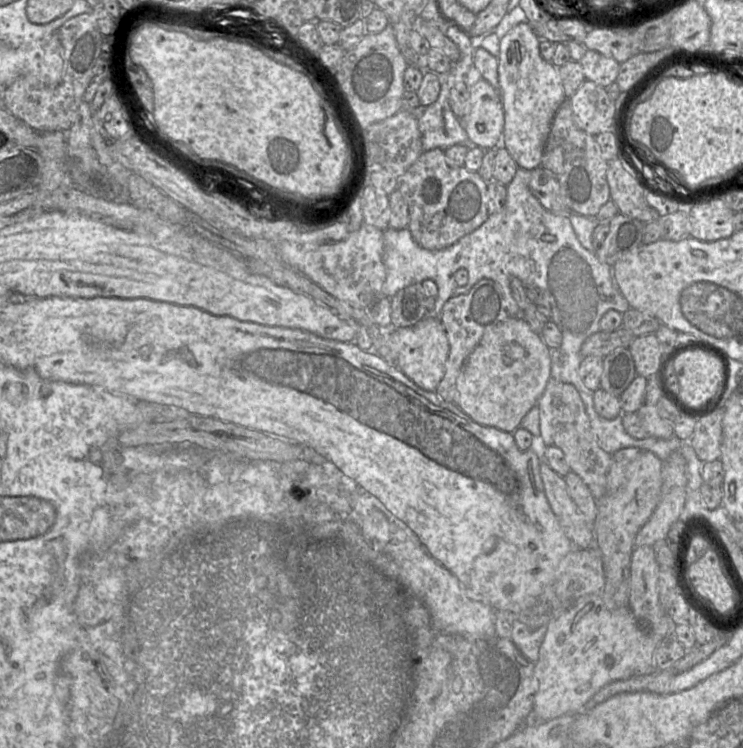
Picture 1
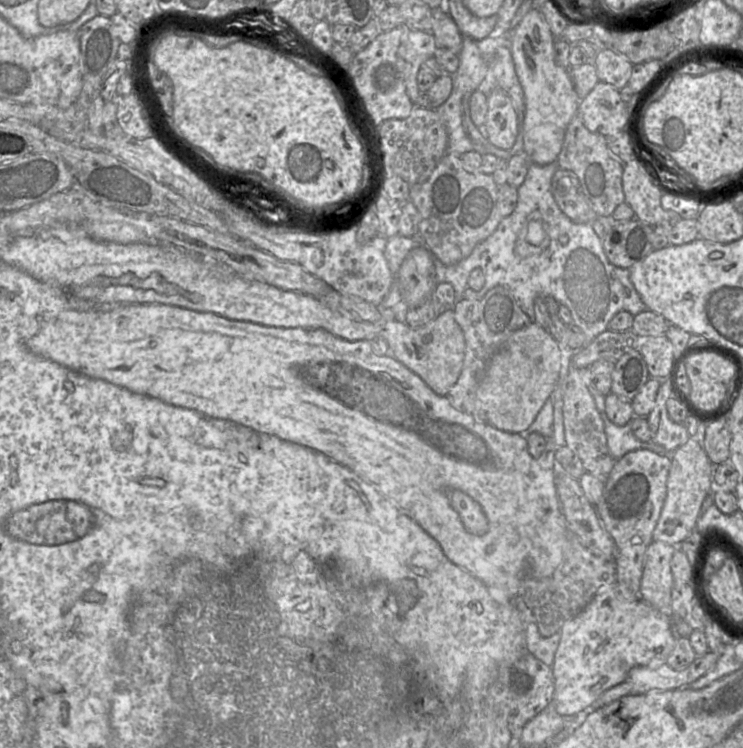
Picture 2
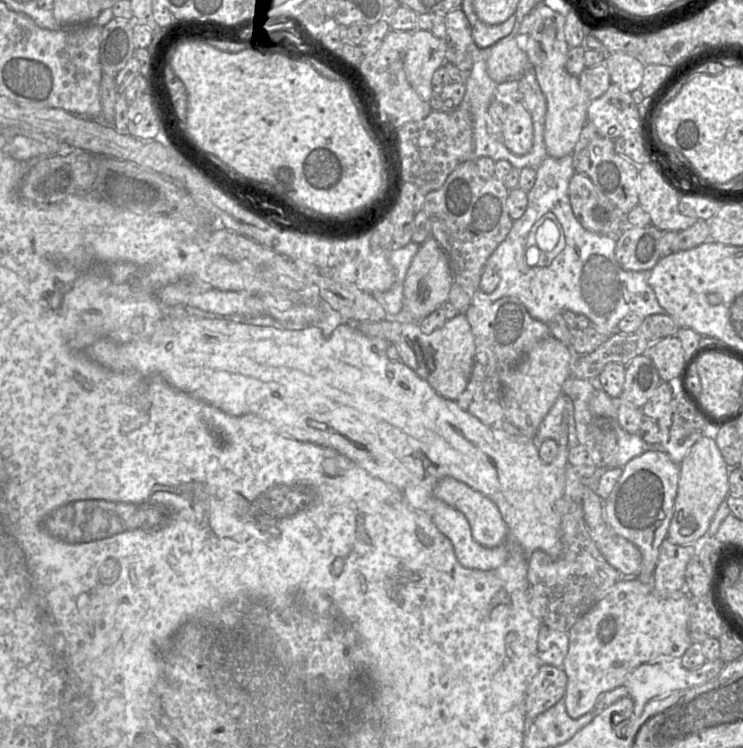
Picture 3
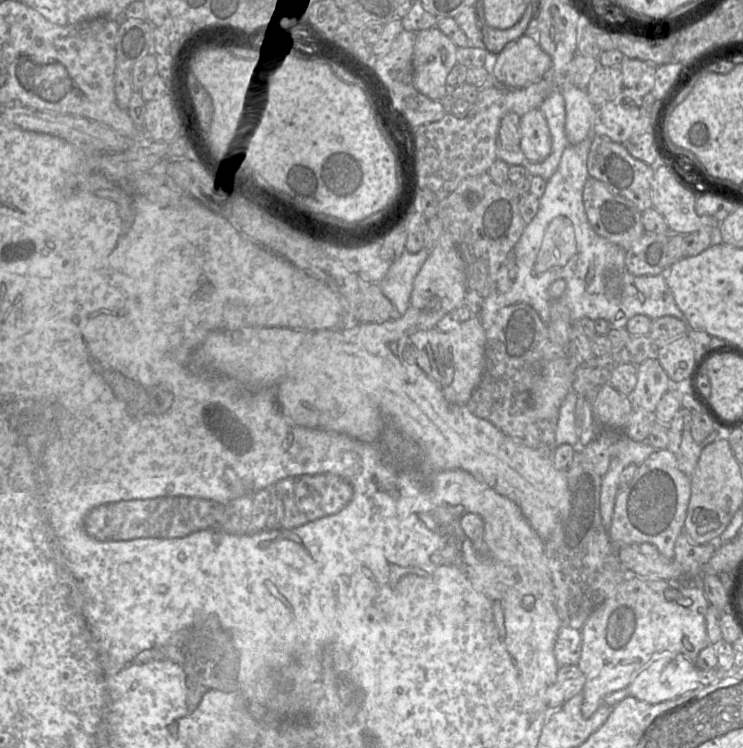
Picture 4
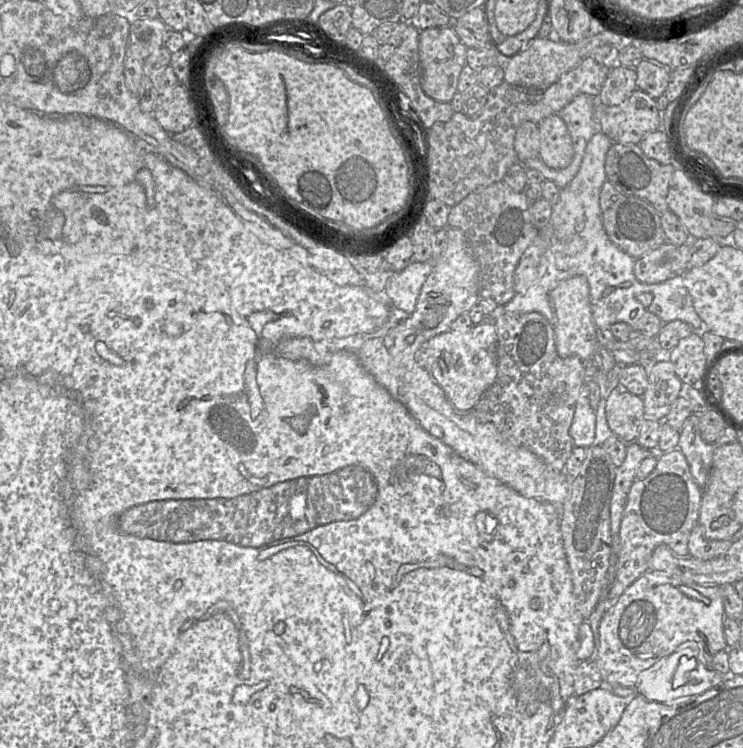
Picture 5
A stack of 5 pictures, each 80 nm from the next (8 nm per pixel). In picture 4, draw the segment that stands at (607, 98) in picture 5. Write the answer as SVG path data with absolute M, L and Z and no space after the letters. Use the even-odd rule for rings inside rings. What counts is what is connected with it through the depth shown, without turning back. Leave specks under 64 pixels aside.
M620 66L598 67L585 91L591 102L599 107L613 100L624 88Z

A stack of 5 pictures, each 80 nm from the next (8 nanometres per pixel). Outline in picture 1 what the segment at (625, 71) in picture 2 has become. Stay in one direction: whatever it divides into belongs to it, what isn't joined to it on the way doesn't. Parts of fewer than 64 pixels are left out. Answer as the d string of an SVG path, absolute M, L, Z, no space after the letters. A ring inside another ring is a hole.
M587 50L579 61L583 67L586 80L600 86L614 83L619 73L620 63L597 51Z

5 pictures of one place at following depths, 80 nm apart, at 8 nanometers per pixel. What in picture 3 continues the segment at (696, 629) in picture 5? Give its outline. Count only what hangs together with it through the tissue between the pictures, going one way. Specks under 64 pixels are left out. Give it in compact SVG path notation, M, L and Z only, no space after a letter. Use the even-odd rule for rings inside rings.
M625 577L617 582L570 629L570 644L563 665L567 674L567 688L563 698L570 713L585 716L608 691L624 685L631 672L642 664L668 662L680 658L693 640L688 632L689 599L686 590L668 596L658 595L651 581Z

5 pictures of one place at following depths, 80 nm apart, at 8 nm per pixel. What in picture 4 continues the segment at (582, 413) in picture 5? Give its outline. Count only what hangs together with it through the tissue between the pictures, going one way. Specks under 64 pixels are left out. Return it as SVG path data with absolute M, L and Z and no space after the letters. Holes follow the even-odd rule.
M571 391L565 397L557 415L556 442L578 447L580 444L582 427L578 428L575 410L580 397Z

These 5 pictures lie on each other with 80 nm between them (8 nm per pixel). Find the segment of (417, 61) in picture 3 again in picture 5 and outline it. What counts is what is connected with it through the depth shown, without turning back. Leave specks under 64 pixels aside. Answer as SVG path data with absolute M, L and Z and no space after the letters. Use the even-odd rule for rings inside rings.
M452 26L428 28L420 31L421 86L429 97L439 102L450 102L453 99L458 92L460 74L467 65L467 49Z

